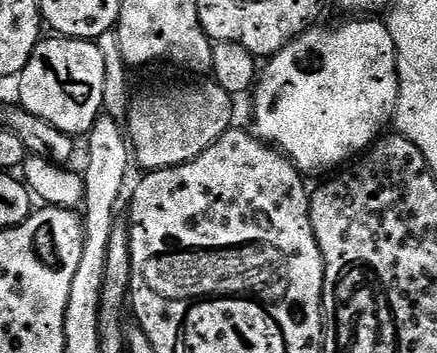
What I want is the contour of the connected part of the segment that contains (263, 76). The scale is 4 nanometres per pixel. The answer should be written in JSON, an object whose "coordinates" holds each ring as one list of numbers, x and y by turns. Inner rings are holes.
{"coordinates":[[349,17,338,27,321,27,322,25,314,25,307,31,291,40,290,43,277,52,268,60,269,63,264,64,263,70,260,72,259,78,255,84,255,90,252,92,253,98,253,123,255,133,258,138,275,146,278,150,284,152,293,164,298,167,302,173,310,173,309,171,329,171,332,167,340,168,342,165,348,164,354,157,360,156,369,150,374,143,377,142,379,136,386,130,385,127,394,122,397,113,397,98,399,97,399,77,397,76,397,50,395,49,395,41,391,37,388,26,384,22,380,23,377,17]]}

